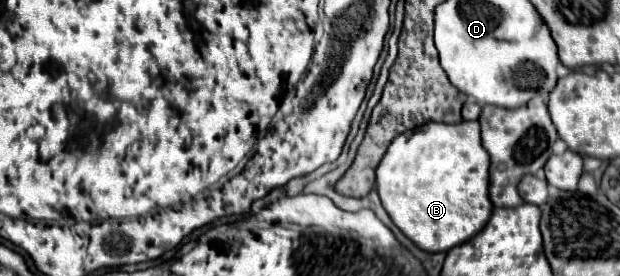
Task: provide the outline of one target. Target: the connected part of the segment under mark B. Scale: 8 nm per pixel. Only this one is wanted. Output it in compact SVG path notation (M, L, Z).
M479 120L459 124L429 122L415 130L403 132L391 142L389 150L379 162L375 184L383 208L391 216L393 224L421 250L447 252L457 244L465 244L483 230L493 210L489 200L489 154L481 144Z

